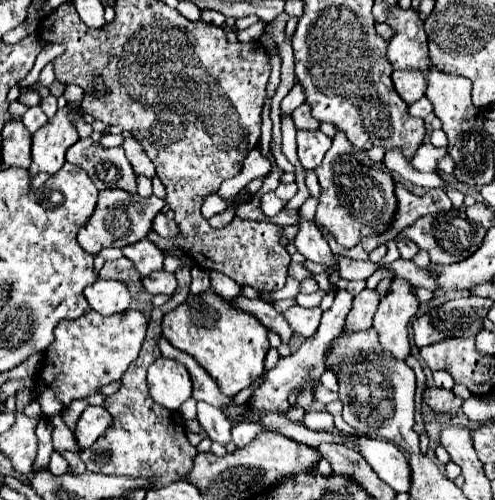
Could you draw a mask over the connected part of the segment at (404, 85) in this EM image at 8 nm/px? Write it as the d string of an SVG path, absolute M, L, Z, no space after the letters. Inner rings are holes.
M396 69L392 73L392 81L394 81L394 87L396 87L398 95L408 105L418 101L420 97L424 97L426 79L424 79L424 75L420 71L400 71L400 69Z

